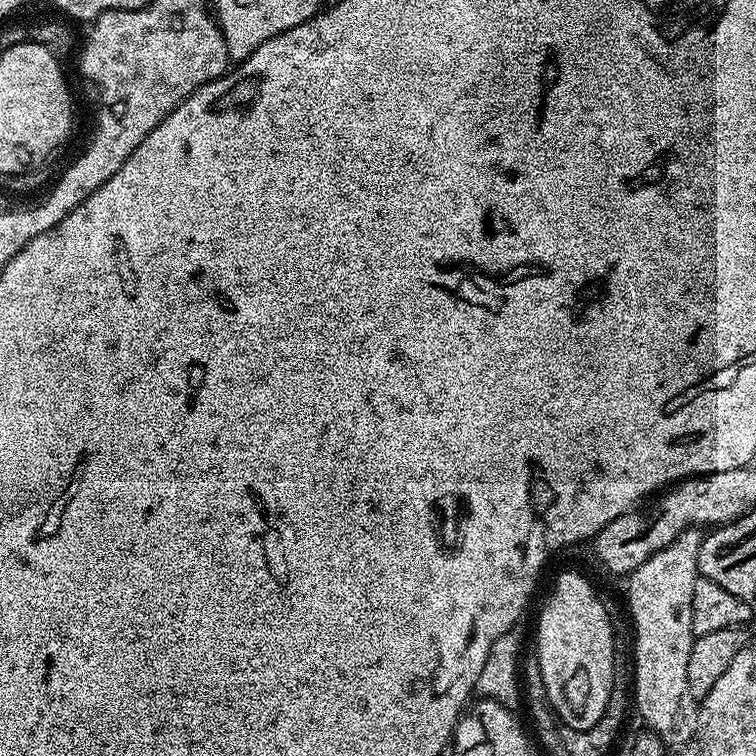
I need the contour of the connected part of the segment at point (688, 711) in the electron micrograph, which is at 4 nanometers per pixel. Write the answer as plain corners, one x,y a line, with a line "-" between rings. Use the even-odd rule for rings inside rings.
688,528
682,534
678,534
678,538
674,538
674,542
670,542
668,546
662,550
658,550
658,554
654,554
646,562
642,562
642,566
638,566
627,577
628,580
628,612
632,615
632,628
636,631
636,700
634,696
634,708
640,711
640,716
645,720
647,727
651,731
664,740
668,746
683,746
694,734
696,729
696,713
698,711
698,698
694,694
690,694
690,682
686,682
686,662
690,659
690,650
692,649
692,603
694,602
694,582
698,579
698,550
700,543
704,541
705,533
700,528

